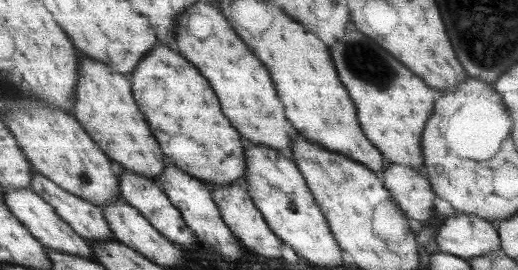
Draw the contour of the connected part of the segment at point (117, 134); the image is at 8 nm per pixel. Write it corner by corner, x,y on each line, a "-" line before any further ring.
79,57
79,69
76,70
78,82
74,91
73,117
84,132
115,167
124,167
145,179
158,179
167,161
133,99
129,78
109,71
103,63
90,57

